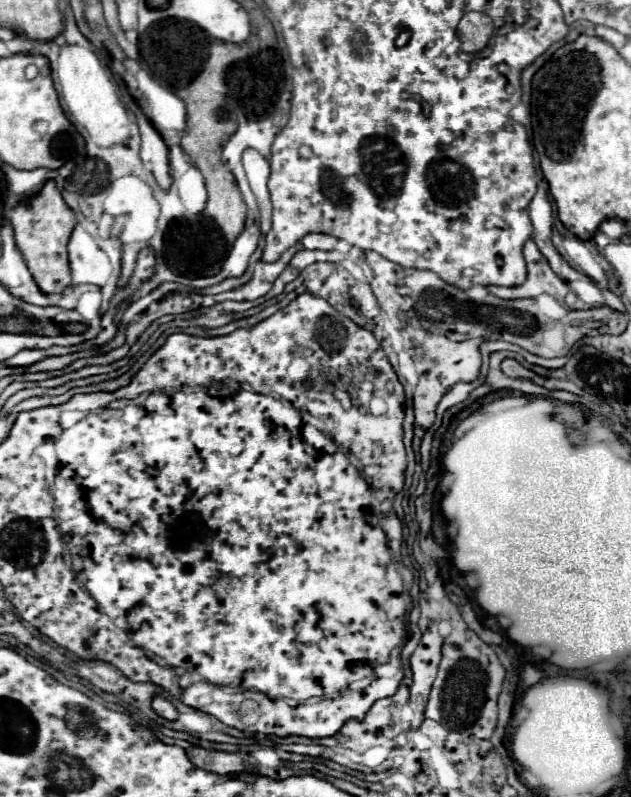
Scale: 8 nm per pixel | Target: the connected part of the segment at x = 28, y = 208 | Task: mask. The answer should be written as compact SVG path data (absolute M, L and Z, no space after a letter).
M46 181L42 191L34 197L22 199L12 213L10 223L16 237L16 247L26 259L26 265L38 283L38 287L44 293L62 293L66 287L70 287L70 271L68 271L68 239L76 225L74 211L64 203L62 193L58 191L54 181Z

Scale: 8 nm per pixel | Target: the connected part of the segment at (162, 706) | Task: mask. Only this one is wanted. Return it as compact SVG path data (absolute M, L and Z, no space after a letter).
M154 697L152 699L152 709L160 715L160 717L164 717L164 719L168 719L168 721L174 721L174 719L178 719L178 711L176 711L176 707L168 701L168 699L164 699L164 697Z

